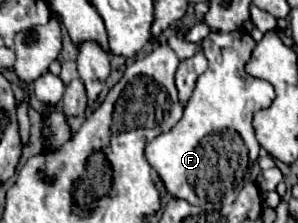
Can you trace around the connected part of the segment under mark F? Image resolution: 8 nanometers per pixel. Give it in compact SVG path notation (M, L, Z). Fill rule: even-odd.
M238 29L232 33L210 33L202 41L202 51L210 63L208 71L204 75L200 75L200 79L196 81L196 89L184 107L182 119L168 133L162 133L154 141L150 141L144 151L146 161L158 173L166 191L172 197L184 199L184 201L196 203L196 205L200 205L200 203L228 205L242 191L244 175L246 175L246 169L250 163L248 159L258 157L258 151L260 151L260 145L258 145L258 141L254 137L254 129L252 129L252 115L254 115L254 111L264 109L274 101L274 87L268 81L254 79L244 73L244 63L250 59L254 45L256 45L254 39L244 29Z

